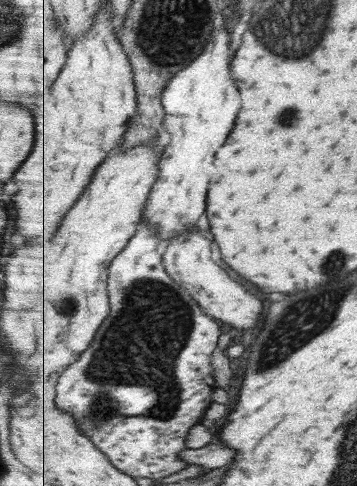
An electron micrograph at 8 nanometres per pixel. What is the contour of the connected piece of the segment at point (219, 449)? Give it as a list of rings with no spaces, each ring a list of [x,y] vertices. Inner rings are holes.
[[[217,440],[199,449],[187,448],[185,452],[180,452],[181,460],[187,461],[187,464],[203,466],[205,470],[230,466],[235,456],[237,456],[237,450]]]

